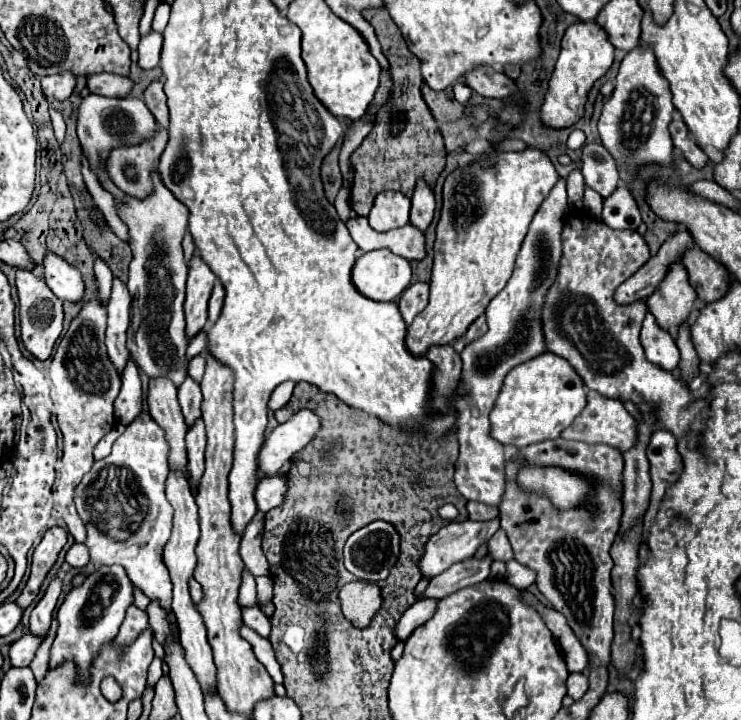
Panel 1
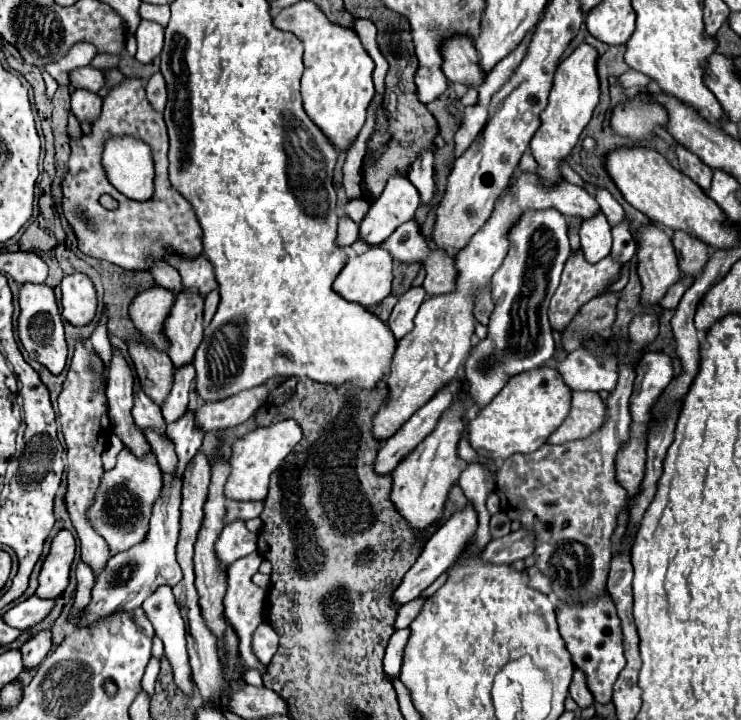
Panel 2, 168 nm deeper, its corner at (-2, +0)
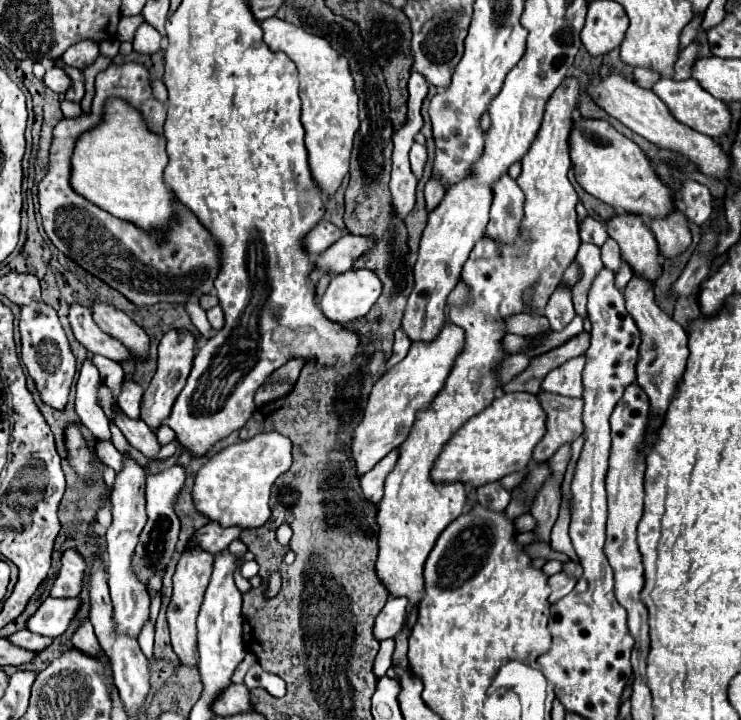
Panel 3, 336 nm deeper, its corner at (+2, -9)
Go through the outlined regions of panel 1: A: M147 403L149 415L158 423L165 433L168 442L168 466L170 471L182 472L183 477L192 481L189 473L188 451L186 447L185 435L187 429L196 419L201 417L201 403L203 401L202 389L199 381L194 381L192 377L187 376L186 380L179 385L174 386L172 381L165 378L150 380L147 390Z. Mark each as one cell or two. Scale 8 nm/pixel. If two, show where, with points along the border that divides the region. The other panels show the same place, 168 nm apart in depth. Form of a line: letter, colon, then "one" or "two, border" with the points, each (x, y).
A: two, border (177, 388), (177, 402), (183, 419), (189, 425)

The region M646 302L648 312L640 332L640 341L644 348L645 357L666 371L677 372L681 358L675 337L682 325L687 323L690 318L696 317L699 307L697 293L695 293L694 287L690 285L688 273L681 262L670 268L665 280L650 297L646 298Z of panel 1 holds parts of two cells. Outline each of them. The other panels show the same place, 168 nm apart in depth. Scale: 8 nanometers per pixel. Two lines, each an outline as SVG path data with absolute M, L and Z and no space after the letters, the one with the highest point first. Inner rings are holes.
M681 262L670 268L665 280L650 297L646 298L646 302L648 312L654 315L659 327L671 333L673 337L677 336L680 327L687 323L690 318L696 317L699 307L697 293L695 293L694 287L690 285L688 273Z
M647 312L640 332L640 341L648 361L660 365L666 371L677 372L680 350L671 333L659 327L652 313Z

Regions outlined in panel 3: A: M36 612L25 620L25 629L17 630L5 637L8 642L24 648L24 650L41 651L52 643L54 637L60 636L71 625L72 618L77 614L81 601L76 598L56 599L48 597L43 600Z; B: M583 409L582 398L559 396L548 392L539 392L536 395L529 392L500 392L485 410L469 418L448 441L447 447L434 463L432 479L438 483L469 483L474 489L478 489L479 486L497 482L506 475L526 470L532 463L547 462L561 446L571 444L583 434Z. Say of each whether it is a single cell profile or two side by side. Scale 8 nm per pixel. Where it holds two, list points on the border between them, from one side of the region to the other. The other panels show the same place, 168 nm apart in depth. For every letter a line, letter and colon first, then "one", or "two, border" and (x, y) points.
A: two, border (25, 629), (27, 628), (30, 631), (52, 638)
B: two, border (538, 394), (540, 405), (546, 416), (546, 431), (533, 447), (531, 453), (532, 462)

